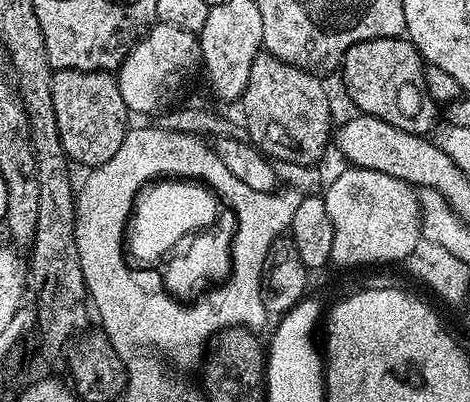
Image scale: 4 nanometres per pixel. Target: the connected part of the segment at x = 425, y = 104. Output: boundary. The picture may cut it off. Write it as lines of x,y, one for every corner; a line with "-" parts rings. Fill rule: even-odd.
406,37
361,41
343,58
343,87
356,112
389,121
389,125
410,135
427,137
436,130
441,111
425,89
424,66
419,50

